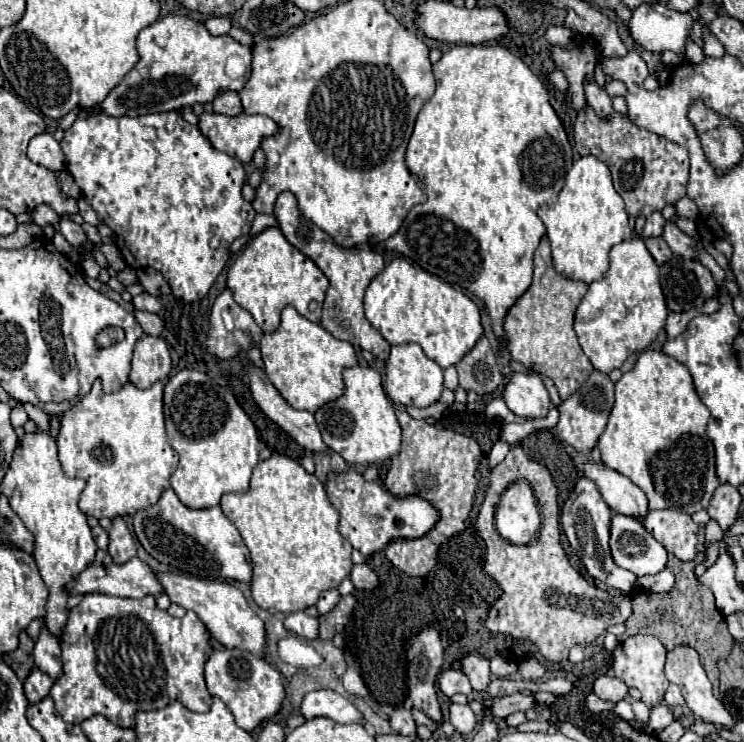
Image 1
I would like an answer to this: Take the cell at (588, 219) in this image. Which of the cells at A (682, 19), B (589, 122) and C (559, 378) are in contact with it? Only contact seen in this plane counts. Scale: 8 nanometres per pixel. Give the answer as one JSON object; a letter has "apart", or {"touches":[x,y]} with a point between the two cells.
{"A":"apart","B":{"touches":[611,179]},"C":{"touches":[556,270]}}

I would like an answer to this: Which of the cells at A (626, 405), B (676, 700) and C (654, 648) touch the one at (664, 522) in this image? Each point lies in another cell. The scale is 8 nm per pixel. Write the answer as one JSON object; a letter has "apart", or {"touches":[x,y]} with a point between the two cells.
{"A":{"touches":[673,509]},"B":"apart","C":"apart"}

